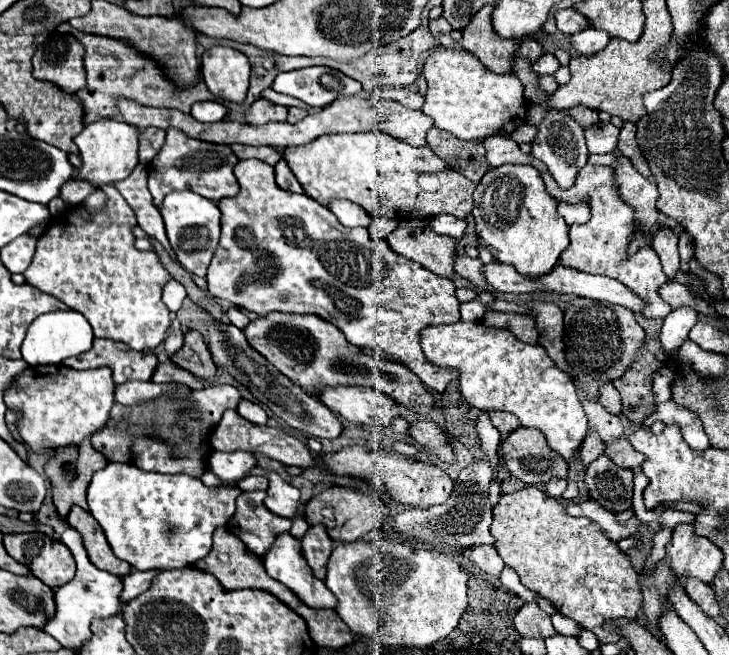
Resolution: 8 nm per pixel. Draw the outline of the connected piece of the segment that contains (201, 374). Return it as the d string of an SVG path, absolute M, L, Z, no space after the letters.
M196 330L184 334L184 346L182 350L178 350L178 354L174 354L172 362L178 364L180 368L186 368L188 372L192 372L196 378L202 380L208 380L216 374L216 364L212 362L210 350L202 334Z

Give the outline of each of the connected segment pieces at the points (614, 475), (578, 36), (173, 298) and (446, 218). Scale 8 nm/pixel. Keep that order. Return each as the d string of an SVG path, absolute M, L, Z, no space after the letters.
M606 454L586 468L590 496L610 512L632 508L632 470L620 468Z
M586 28L582 32L576 32L572 36L572 46L582 54L582 56L592 56L604 50L604 46L610 42L610 36L604 34L602 30L596 28Z
M172 279L163 288L162 301L171 312L177 312L181 307L187 292L178 281Z
M438 214L430 220L430 228L436 232L436 234L442 234L442 236L452 236L452 238L462 238L464 230L466 230L466 222L452 216L452 214Z

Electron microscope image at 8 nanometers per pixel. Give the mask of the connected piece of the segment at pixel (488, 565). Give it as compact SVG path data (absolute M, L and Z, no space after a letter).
M474 546L474 548L466 548L462 556L468 558L468 560L472 560L488 576L500 576L500 570L504 568L504 562L498 556L498 552L494 550L494 546Z

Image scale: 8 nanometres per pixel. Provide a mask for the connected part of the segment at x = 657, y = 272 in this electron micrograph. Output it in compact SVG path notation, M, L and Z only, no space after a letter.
M586 164L580 170L576 184L570 190L560 190L558 184L554 182L554 178L550 176L550 172L546 170L546 166L538 166L536 170L542 174L542 178L546 182L546 190L554 198L564 200L564 202L588 200L590 208L592 208L590 222L586 222L582 226L570 226L570 246L562 252L560 264L570 266L580 272L588 272L588 274L604 274L604 276L610 276L610 278L626 284L644 302L644 308L638 310L640 314L644 314L646 318L666 318L672 312L672 306L662 300L658 290L668 278L662 272L658 254L651 247L640 248L632 256L628 254L628 246L630 246L630 240L636 230L636 226L634 226L636 218L634 218L634 208L623 202L622 198L616 194L614 170L610 166Z

